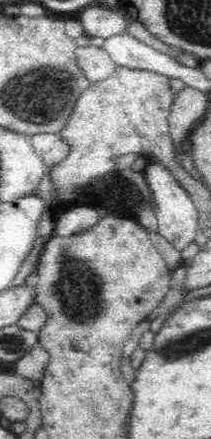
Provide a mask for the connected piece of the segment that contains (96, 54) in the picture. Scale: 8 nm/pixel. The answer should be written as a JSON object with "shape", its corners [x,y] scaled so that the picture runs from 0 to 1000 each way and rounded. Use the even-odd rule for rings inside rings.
{"shape":[[[431,100],[408,107],[370,105],[360,121],[370,148],[403,159],[427,187],[512,175],[545,157],[545,139],[488,107],[450,107]]]}

